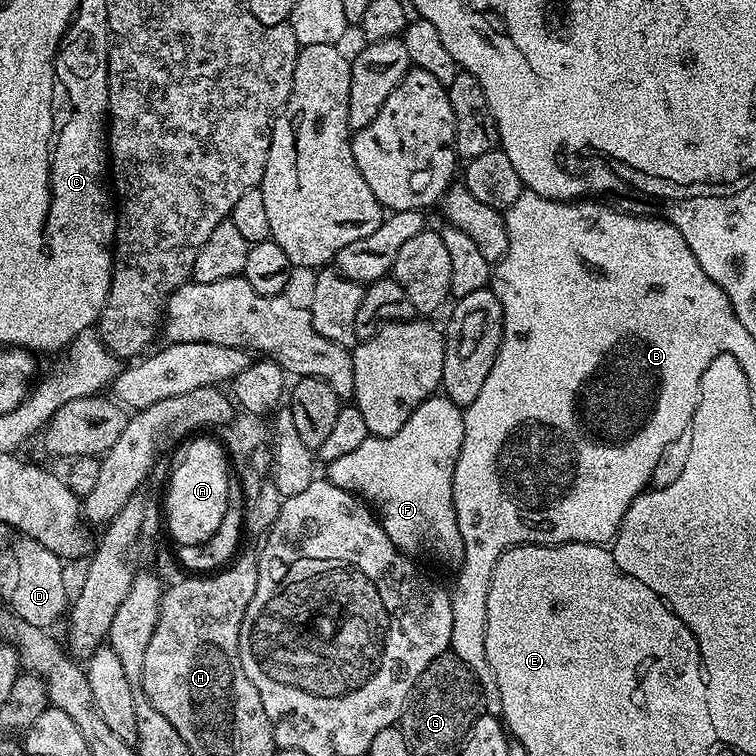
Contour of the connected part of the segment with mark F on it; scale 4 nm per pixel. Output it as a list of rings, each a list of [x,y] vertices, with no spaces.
[[[443,394],[431,396],[393,436],[369,436],[362,446],[357,446],[343,458],[327,461],[326,479],[347,492],[359,494],[374,509],[380,524],[386,530],[390,542],[399,552],[413,558],[433,556],[444,564],[459,565],[464,558],[462,534],[458,530],[458,518],[454,510],[454,470],[464,437],[462,409]]]

